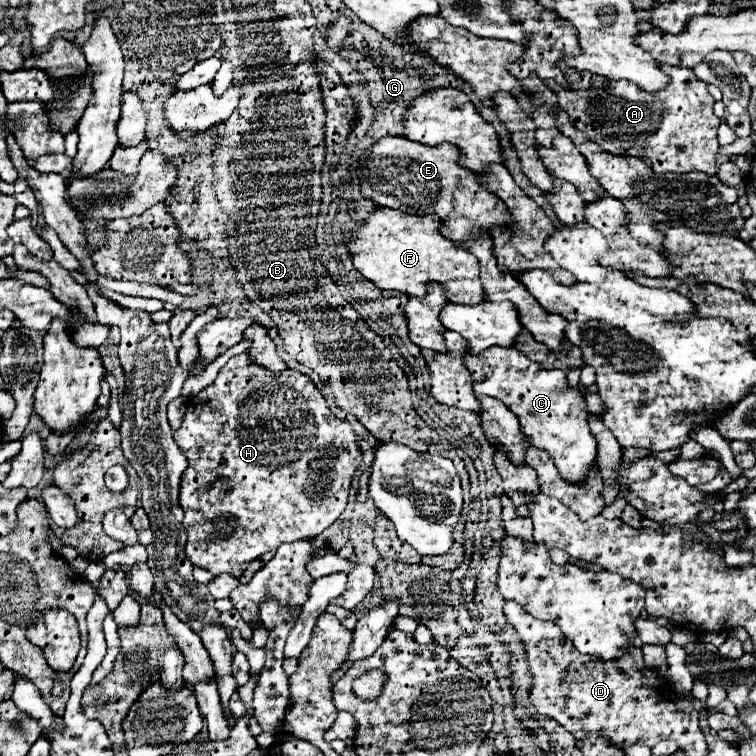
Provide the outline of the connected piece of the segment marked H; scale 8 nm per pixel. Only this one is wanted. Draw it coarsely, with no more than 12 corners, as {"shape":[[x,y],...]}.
{"shape":[[249,352],[173,438],[185,554],[239,578],[345,510],[353,426]]}

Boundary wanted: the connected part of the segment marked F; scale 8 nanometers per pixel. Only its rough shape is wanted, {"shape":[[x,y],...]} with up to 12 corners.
{"shape":[[377,208],[349,236],[375,286],[427,296],[441,282],[481,304],[479,260],[441,220]]}

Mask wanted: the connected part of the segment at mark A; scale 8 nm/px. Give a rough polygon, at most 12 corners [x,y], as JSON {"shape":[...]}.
{"shape":[[661,66],[657,96],[569,68],[573,126],[657,174],[717,174],[715,100]]}

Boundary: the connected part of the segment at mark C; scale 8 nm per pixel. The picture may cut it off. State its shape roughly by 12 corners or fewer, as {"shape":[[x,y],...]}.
{"shape":[[515,348],[467,356],[475,392],[501,400],[559,474],[597,462],[583,392]]}

